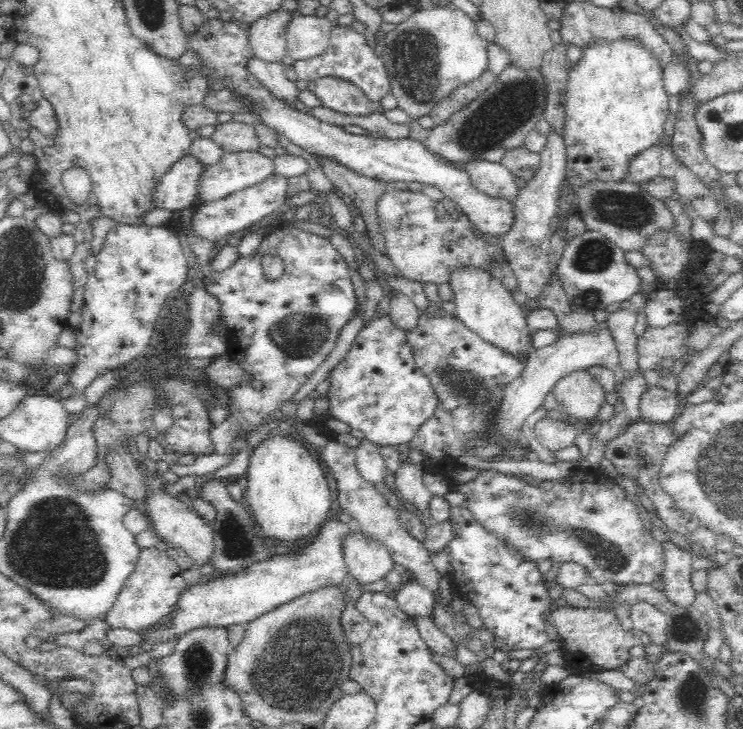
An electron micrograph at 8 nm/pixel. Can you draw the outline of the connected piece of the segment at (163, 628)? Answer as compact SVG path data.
M152 546L140 551L140 558L134 572L128 577L118 592L113 607L102 616L112 628L126 628L146 634L157 634L162 638L164 633L170 634L173 618L183 592L194 584L184 579L184 569L164 551Z

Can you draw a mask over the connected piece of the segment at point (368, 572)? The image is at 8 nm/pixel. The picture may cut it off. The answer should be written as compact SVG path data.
M361 533L345 546L345 561L349 572L364 588L384 580L396 566L384 545Z

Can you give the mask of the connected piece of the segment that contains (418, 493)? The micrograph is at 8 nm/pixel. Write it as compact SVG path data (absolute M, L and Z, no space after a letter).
M400 463L395 472L395 488L400 492L400 498L408 500L407 504L412 504L418 512L432 519L429 506L433 499L433 494L422 483L423 465L417 466L412 463Z

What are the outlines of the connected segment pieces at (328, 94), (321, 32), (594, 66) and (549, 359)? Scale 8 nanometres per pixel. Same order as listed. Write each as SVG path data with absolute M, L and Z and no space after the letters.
M326 74L309 81L309 89L332 110L354 115L367 115L379 106L349 78Z
M316 14L292 17L285 30L285 55L298 61L323 54L331 48L329 42L333 28L327 17Z
M618 42L618 44L598 44L594 48L588 48L586 54L583 54L583 58L576 63L568 71L568 80L566 86L566 100L565 100L565 112L564 112L564 124L562 133L567 146L567 163L564 170L564 178L562 178L562 184L559 188L559 198L556 199L556 211L552 214L550 222L548 222L548 235L554 236L558 233L562 239L564 239L564 246L566 246L571 240L576 237L581 237L589 228L586 226L583 212L577 204L578 192L584 188L584 186L590 186L590 184L596 184L596 182L620 182L628 180L629 176L629 164L643 151L656 145L664 146L664 142L669 142L669 139L665 136L665 122L667 118L668 110L668 93L665 91L663 85L663 72L658 63L656 63L650 54L643 50L640 46L637 46L634 42Z
M597 322L596 326L586 330L572 330L564 332L555 342L542 348L533 349L520 375L514 382L508 384L504 390L504 402L502 402L502 414L498 420L498 429L502 435L512 437L523 426L525 419L528 419L539 407L547 395L553 391L554 386L576 371L584 371L590 366L604 366L610 370L618 370L619 352L617 342L614 338L614 331L611 326L604 322Z

